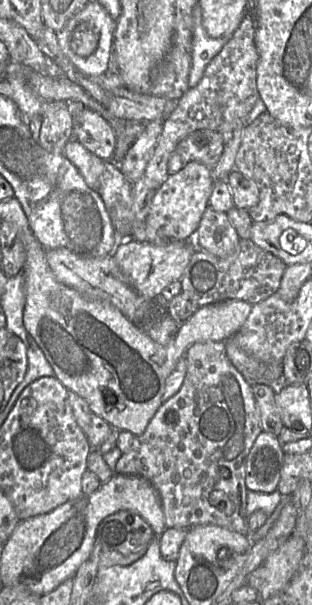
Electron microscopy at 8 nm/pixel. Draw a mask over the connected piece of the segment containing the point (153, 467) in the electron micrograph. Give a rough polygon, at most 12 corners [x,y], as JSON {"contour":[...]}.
{"contour":[[224,342],[180,389],[114,473],[156,488],[166,528],[248,535],[262,431]]}

